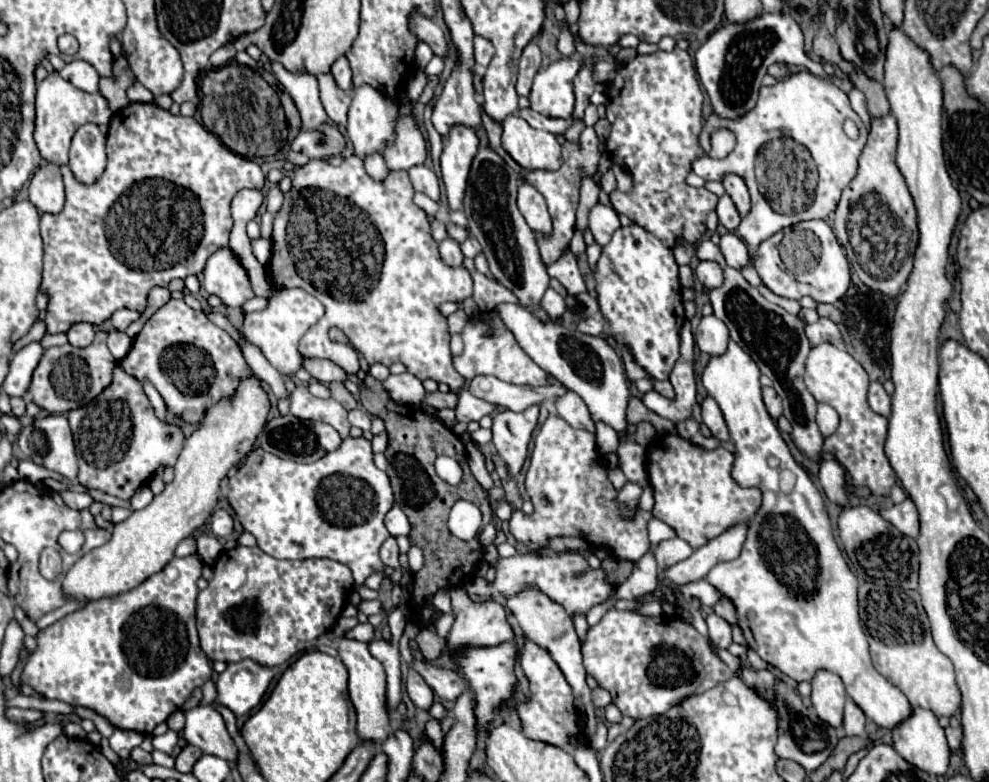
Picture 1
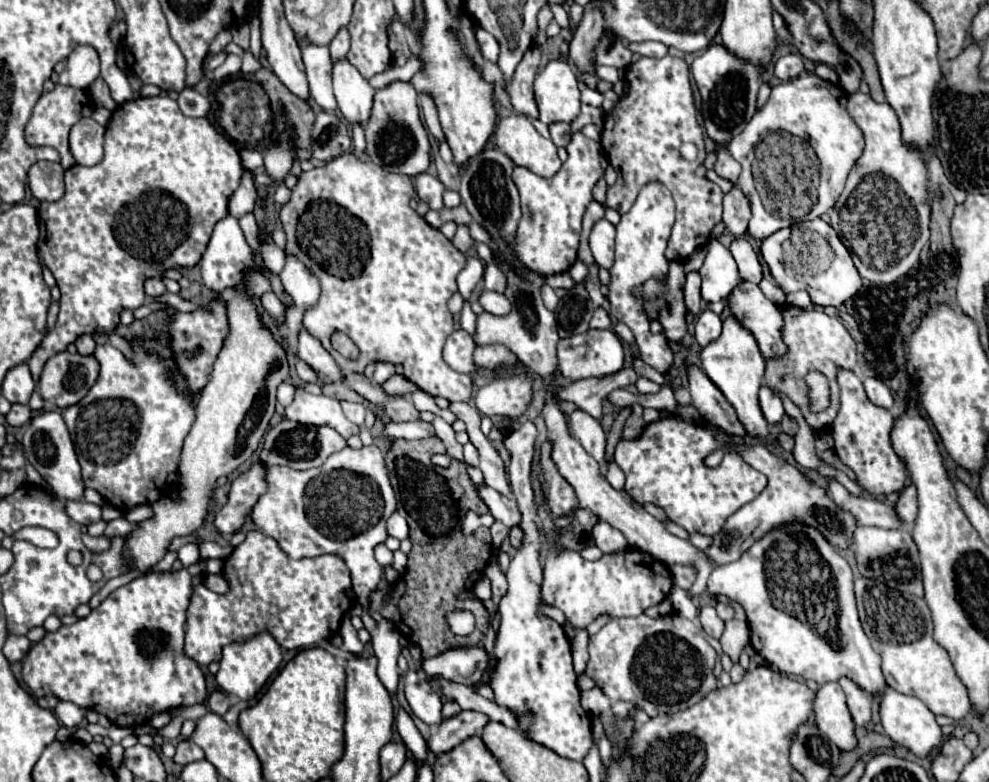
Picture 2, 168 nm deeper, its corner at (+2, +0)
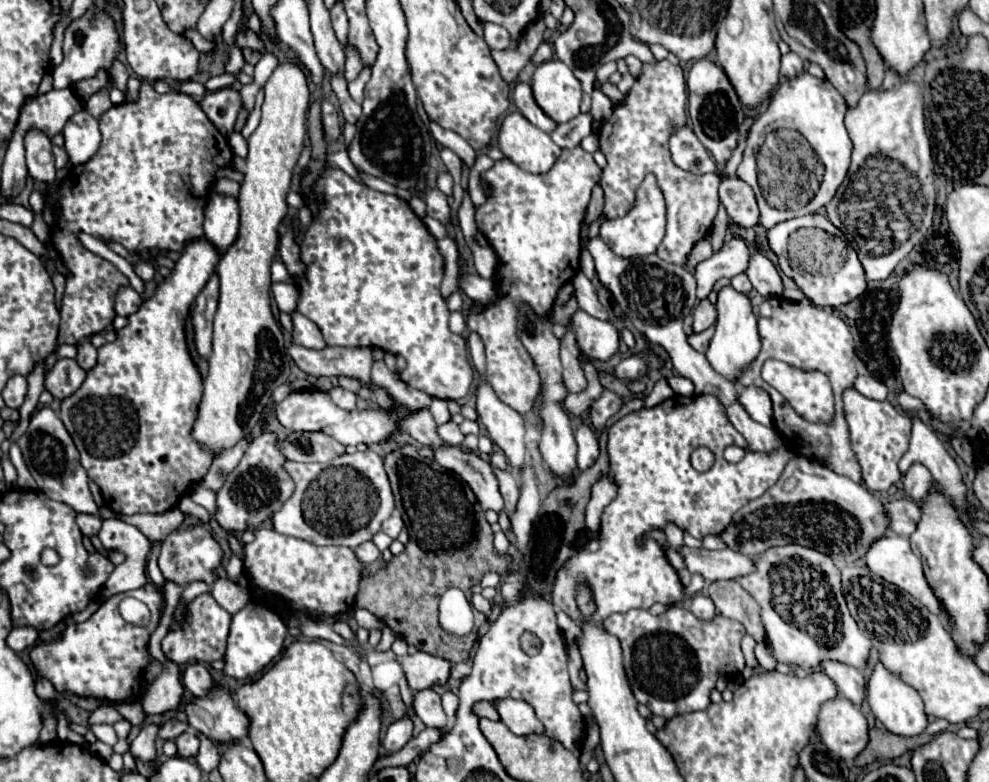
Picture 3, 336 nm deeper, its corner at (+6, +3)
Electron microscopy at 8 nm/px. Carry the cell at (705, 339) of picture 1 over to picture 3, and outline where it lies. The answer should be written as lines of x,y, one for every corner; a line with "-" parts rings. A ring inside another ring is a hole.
701,300
693,310
693,332
703,332
717,320
717,310
709,300

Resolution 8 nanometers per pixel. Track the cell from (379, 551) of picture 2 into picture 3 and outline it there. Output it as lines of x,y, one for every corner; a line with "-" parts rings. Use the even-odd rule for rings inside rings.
363,542
363,544
355,550
355,554
357,554
357,558
359,558
363,564
371,564
371,562
375,562
375,560
381,556
379,548
377,548
373,542

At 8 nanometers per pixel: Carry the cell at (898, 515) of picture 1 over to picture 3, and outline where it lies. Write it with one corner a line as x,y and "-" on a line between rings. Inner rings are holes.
913,464
903,476
903,488
905,488
907,498
919,502
927,494
931,482
933,482
931,472
923,464

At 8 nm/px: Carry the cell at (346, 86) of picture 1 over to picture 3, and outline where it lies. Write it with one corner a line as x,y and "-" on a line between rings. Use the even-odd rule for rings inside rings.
337,2
337,4
331,8
331,22
333,22
333,28
335,28
337,39
343,46
346,46
349,22
341,2

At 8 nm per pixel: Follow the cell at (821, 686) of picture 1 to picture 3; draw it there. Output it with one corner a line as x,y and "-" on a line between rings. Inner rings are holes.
843,696
821,704
817,732
823,744
843,760
853,760
869,740
865,716

